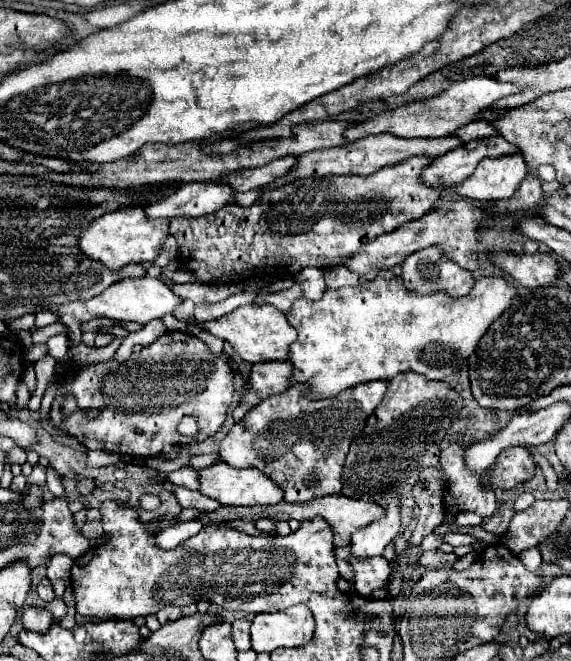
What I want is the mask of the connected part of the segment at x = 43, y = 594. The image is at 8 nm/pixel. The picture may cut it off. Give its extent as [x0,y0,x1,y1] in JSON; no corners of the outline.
[38,578,55,602]

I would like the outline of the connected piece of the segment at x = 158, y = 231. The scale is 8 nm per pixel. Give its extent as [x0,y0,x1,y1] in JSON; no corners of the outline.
[80,205,170,269]

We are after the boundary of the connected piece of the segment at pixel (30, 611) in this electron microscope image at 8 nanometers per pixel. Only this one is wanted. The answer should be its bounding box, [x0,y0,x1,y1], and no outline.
[22,607,56,633]

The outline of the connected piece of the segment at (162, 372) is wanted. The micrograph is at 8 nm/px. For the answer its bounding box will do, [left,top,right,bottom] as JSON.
[62,331,236,459]

